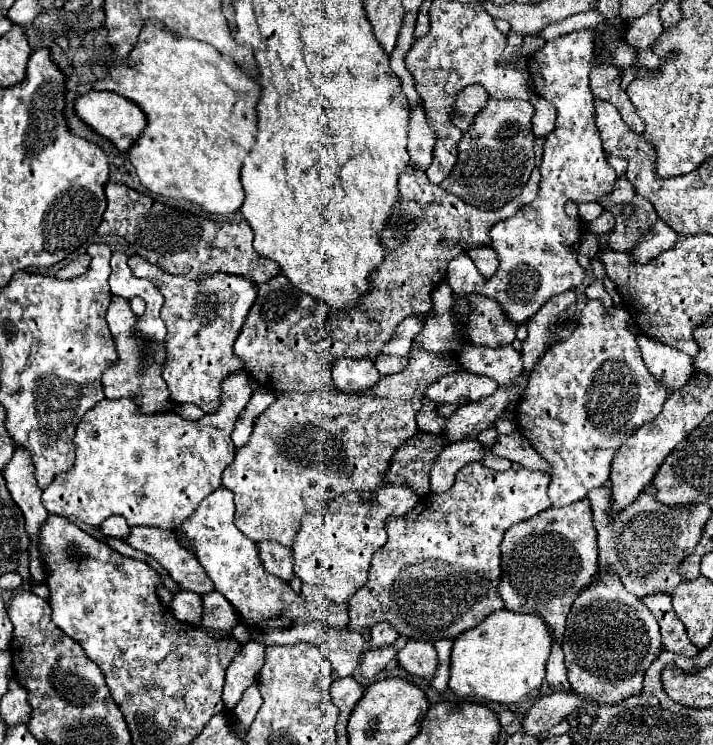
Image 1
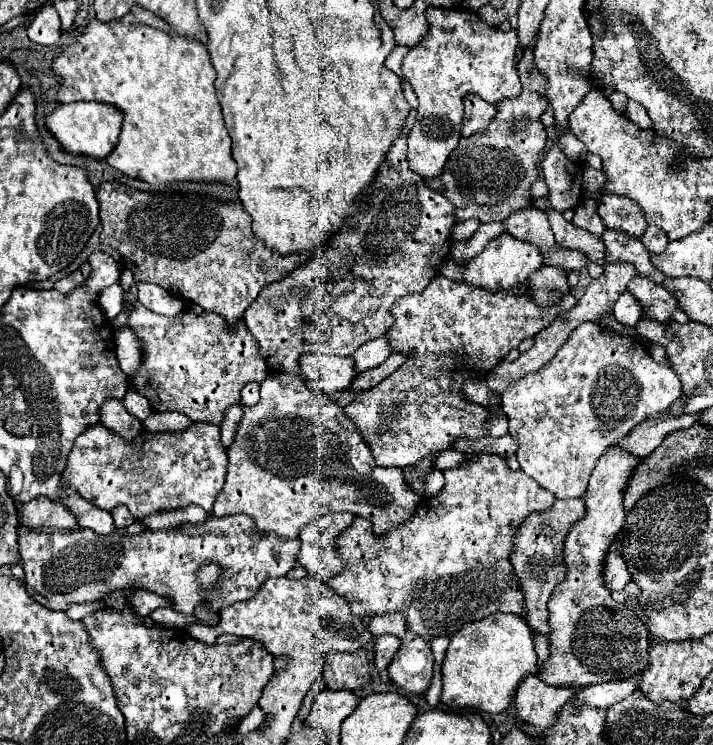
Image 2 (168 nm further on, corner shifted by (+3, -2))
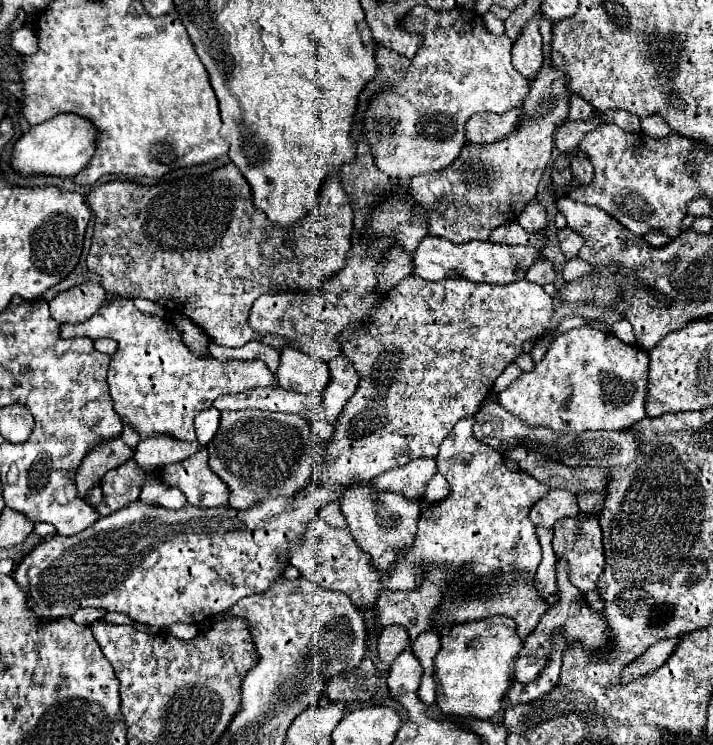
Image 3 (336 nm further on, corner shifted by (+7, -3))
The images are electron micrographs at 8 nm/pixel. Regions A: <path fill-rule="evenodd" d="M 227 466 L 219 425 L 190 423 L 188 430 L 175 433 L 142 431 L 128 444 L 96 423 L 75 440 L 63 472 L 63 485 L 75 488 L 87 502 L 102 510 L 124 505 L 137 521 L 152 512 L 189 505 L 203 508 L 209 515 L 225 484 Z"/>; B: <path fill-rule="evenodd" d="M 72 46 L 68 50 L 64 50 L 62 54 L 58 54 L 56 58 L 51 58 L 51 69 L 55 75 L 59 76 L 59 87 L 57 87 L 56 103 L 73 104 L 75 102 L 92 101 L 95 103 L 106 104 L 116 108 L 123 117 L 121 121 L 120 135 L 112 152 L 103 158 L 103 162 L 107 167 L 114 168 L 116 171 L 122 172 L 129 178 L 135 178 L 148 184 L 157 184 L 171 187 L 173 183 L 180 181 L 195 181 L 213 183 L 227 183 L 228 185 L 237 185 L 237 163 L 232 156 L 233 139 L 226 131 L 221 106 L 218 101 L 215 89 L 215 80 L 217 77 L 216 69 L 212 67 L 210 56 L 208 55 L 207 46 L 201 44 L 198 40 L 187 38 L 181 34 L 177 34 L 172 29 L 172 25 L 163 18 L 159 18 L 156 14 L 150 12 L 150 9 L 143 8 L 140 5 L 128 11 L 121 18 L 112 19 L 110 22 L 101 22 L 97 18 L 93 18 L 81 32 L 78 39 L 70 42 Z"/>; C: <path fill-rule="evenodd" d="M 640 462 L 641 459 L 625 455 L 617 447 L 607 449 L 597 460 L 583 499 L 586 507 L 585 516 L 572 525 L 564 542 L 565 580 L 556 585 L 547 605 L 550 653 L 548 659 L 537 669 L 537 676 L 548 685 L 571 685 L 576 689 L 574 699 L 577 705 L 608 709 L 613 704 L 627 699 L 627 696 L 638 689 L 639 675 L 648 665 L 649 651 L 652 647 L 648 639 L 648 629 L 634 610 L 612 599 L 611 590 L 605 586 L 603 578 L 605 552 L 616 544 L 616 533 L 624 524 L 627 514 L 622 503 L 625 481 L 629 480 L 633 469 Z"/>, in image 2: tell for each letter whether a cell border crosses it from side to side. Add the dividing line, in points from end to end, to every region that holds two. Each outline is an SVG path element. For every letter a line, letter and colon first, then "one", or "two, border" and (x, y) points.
A: one
B: one
C: two, border (638, 675), (633, 673), (629, 676), (622, 676), (619, 679), (586, 685), (576, 690)

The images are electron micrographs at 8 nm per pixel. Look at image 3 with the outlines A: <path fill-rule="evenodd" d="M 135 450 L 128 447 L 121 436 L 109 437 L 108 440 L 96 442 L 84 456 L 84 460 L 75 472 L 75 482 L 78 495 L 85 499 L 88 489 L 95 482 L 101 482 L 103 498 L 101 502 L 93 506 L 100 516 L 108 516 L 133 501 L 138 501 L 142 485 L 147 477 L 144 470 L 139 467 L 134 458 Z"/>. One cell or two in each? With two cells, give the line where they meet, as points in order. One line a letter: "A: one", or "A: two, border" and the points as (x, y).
A: two, border (132, 458), (111, 468), (101, 480)

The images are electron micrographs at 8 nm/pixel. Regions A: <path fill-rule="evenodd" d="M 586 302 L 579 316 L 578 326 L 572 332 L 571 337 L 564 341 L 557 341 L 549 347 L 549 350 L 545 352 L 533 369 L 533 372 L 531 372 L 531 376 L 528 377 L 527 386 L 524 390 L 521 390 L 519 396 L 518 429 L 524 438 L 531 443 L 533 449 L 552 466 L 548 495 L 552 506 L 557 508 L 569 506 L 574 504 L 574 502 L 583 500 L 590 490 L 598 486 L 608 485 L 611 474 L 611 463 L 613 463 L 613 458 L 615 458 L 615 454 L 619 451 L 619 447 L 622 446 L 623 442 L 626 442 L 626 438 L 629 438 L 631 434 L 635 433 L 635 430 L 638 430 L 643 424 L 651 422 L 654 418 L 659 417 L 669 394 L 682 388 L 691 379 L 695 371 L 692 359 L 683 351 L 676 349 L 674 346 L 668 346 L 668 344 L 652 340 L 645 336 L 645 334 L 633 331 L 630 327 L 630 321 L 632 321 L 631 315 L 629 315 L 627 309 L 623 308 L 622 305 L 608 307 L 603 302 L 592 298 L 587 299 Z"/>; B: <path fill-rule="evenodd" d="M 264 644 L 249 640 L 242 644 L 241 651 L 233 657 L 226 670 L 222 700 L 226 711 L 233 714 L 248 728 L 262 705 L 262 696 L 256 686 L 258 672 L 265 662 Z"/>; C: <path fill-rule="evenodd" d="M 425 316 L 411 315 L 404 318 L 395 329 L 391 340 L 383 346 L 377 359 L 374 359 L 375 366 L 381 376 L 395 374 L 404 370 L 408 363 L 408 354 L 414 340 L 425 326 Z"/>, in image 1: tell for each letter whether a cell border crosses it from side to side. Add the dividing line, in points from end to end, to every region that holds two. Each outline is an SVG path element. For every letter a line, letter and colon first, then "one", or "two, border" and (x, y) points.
A: two, border (638, 333), (637, 343), (646, 370), (668, 394)
B: two, border (255, 684), (249, 685), (242, 692), (231, 712)
C: two, border (380, 353), (394, 355), (407, 357)

